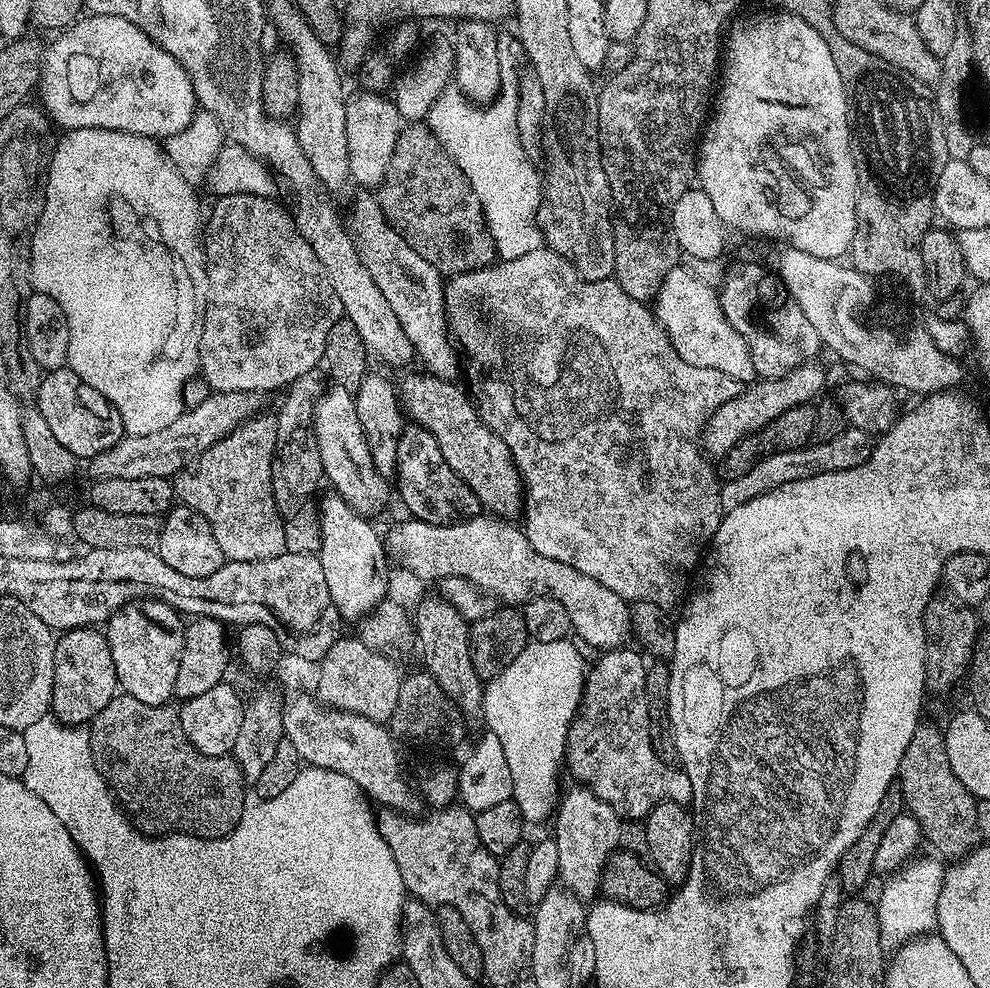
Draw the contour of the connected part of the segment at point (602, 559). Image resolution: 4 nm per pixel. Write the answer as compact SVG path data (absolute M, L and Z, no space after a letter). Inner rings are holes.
M556 252L548 256L548 260L552 260L552 264L548 264L548 268L552 268L552 276L548 276L548 296L544 296L544 300L540 300L540 292L532 296L528 280L524 280L524 288L520 288L516 280L504 280L504 272L488 272L485 268L478 268L475 272L463 272L461 276L451 277L444 284L447 331L459 351L468 355L471 391L481 420L506 444L520 472L520 479L524 482L522 529L530 546L544 558L552 558L582 571L627 602L654 602L654 606L672 610L676 603L681 603L688 575L695 568L697 571L712 537L716 535L720 518L725 513L720 504L721 481L717 469L708 465L710 460L702 451L700 439L709 418L720 406L730 402L730 398L740 395L742 385L730 378L730 374L722 374L722 370L706 370L702 366L690 366L690 362L682 362L668 335L657 324L649 305L630 298L615 279L583 280L570 266L570 262L566 262L566 258Z

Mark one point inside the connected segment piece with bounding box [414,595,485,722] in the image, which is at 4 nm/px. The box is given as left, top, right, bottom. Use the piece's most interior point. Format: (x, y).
(442, 633)

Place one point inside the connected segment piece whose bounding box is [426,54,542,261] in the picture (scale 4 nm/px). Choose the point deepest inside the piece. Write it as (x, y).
(483, 141)

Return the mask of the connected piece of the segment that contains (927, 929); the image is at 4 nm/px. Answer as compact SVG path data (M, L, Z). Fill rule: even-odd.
M917 859L883 881L884 889L881 890L880 900L877 899L875 905L880 923L880 941L885 949L895 950L907 940L937 931L938 894L942 894L946 868L939 859L931 859Z

